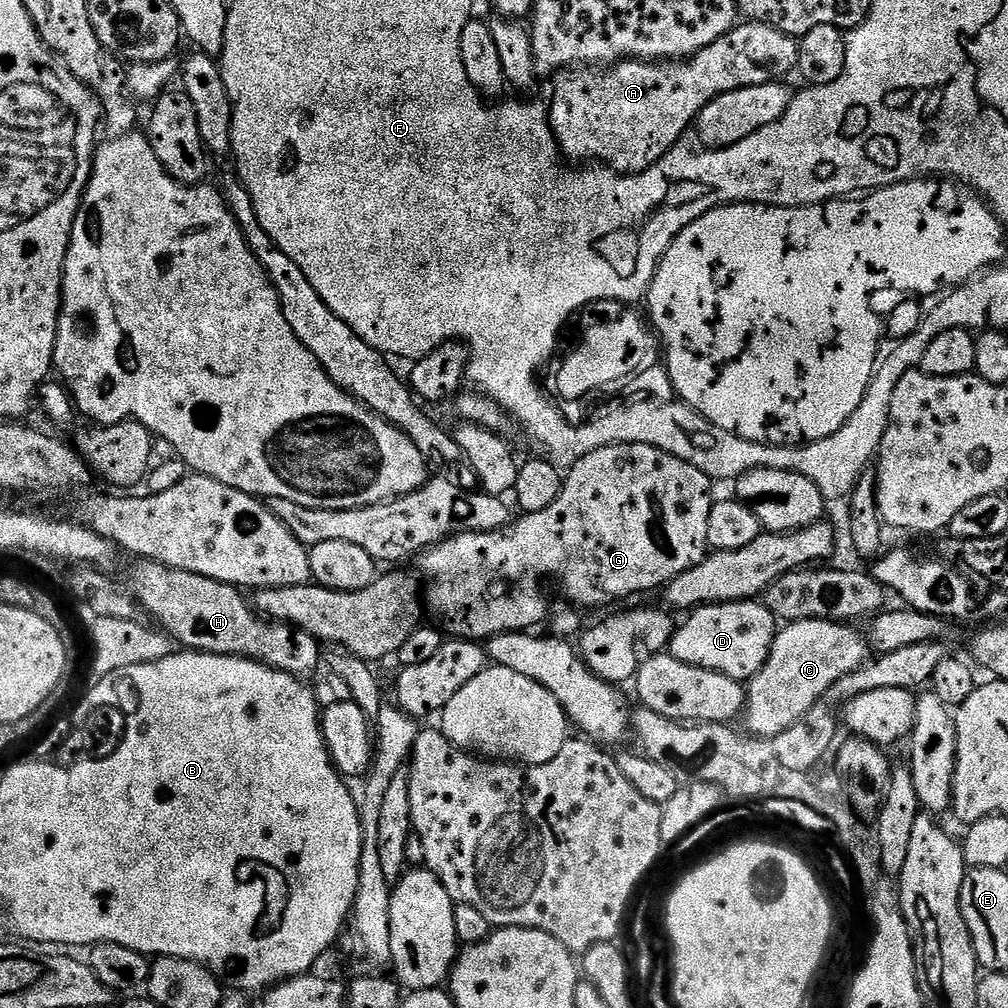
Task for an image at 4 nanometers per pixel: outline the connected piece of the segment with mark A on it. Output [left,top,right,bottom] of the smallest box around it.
[550,22,800,174]

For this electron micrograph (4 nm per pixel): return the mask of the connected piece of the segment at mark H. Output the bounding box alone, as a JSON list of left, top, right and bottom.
[130,562,322,678]

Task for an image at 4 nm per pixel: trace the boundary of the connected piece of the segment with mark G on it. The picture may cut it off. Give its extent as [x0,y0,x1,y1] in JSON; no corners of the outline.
[418,444,714,642]

